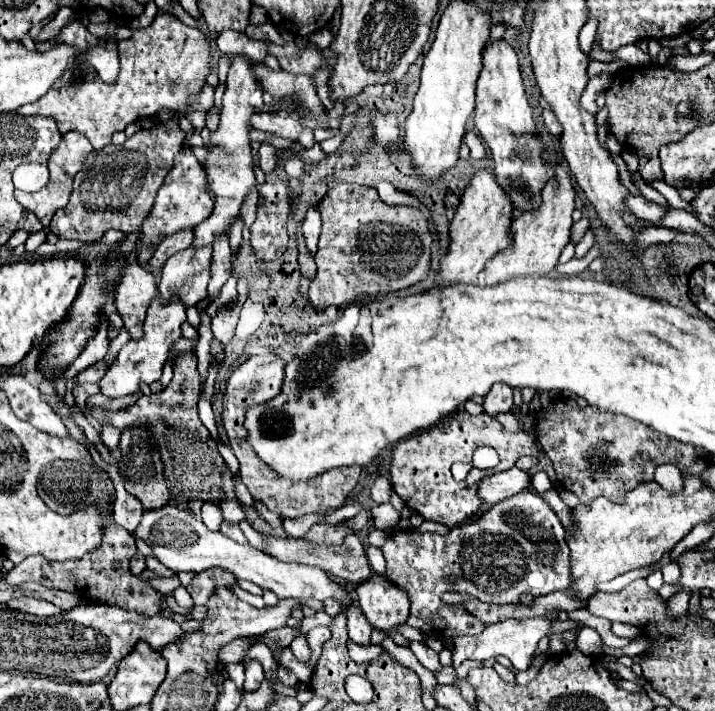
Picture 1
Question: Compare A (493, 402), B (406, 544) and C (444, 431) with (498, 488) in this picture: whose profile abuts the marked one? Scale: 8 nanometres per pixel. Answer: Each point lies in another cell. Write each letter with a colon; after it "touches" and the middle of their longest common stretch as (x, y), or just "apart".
A: apart
B: touches (508, 497)
C: touches (486, 476)

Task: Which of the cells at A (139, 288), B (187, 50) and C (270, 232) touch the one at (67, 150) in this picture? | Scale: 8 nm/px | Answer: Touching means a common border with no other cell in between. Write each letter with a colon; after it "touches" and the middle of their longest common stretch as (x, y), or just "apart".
A: apart
B: touches (82, 135)
C: apart

